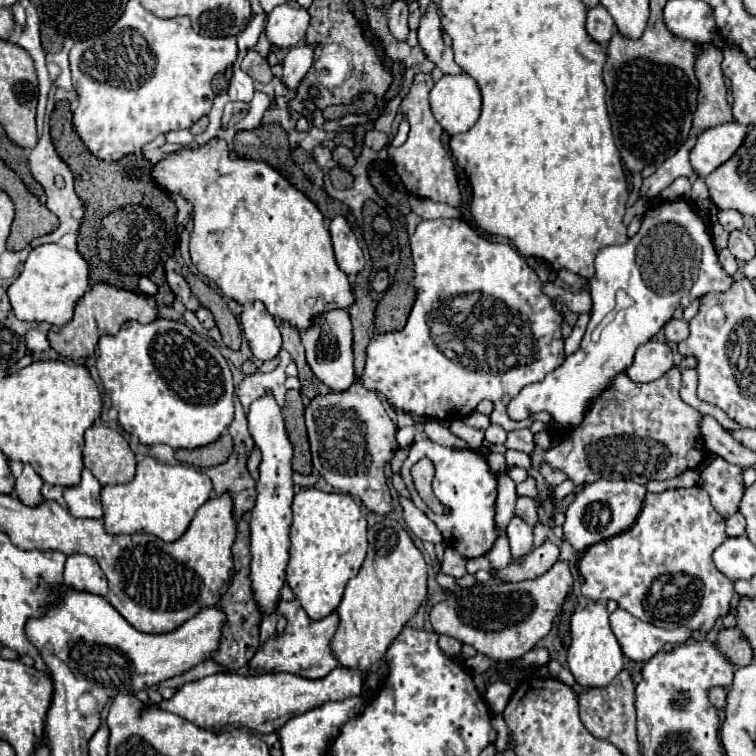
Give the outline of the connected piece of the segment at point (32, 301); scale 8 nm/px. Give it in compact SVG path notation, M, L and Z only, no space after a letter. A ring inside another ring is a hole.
M52 243L32 249L24 263L24 271L8 289L14 315L22 321L48 323L58 327L70 323L78 299L82 299L82 295L90 289L88 275L88 263L82 259L78 251L64 249Z

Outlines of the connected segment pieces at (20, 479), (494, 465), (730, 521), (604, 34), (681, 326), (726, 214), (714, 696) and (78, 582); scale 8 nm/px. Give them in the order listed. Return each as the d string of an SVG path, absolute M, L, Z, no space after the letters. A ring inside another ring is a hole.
M10 463L12 475L16 477L16 491L18 491L18 499L22 503L26 503L28 507L38 507L38 503L44 501L42 495L42 485L44 481L38 477L38 473L24 463Z
M490 453L490 455L488 455L488 463L490 463L490 469L496 471L496 473L504 473L506 467L508 467L502 453Z
M734 513L732 517L726 519L726 535L728 537L744 535L744 529L746 529L746 519L742 513Z
M598 5L598 7L588 11L586 31L600 45L606 45L610 41L610 37L614 33L614 21L612 21L610 13L602 5Z
M670 319L664 325L664 333L666 333L668 341L680 343L680 341L684 341L688 337L688 321L686 319Z
M726 209L726 211L718 211L718 223L726 229L726 231L734 231L734 229L742 229L744 221L742 215L734 209Z
M714 687L714 689L710 691L710 701L712 701L712 705L714 705L716 709L724 709L724 707L726 707L726 689Z
M70 555L64 569L64 585L74 591L108 595L108 581L96 559L88 555Z

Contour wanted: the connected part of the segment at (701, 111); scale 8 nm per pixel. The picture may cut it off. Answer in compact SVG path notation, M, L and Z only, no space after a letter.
M700 43L700 53L696 57L694 71L698 75L700 93L698 93L698 107L694 113L692 129L700 133L704 129L728 123L732 119L732 109L726 101L726 83L722 75L722 51L712 43Z

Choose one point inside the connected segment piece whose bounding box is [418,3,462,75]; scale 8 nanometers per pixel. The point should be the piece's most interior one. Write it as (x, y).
(430, 31)

